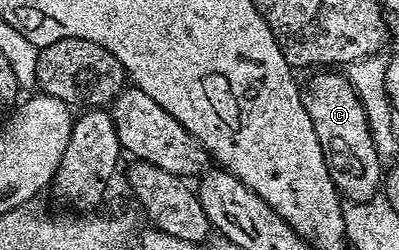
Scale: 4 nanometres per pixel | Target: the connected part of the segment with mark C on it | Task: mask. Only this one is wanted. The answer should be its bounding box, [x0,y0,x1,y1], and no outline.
[302,72,382,203]

